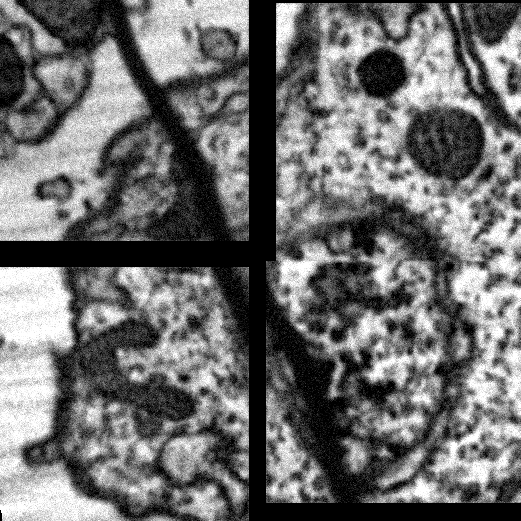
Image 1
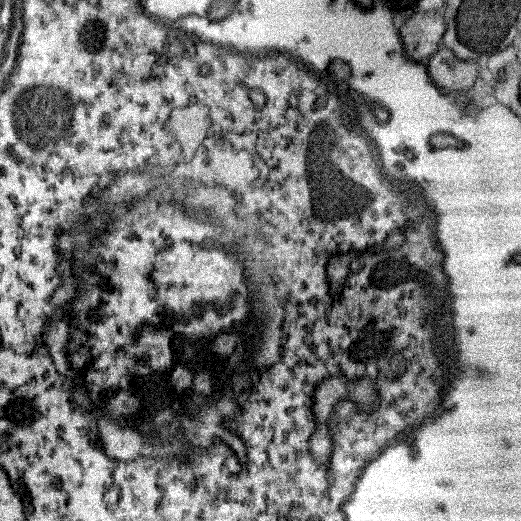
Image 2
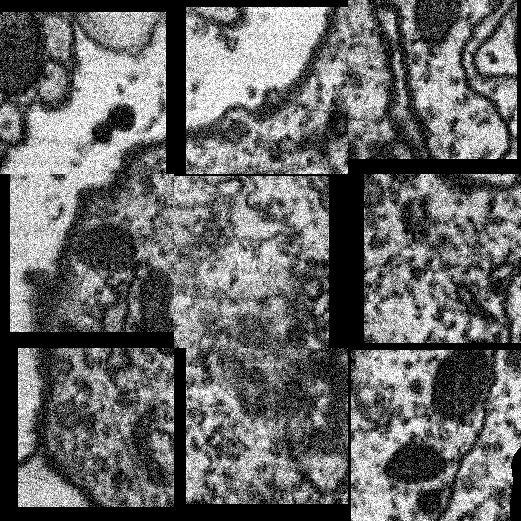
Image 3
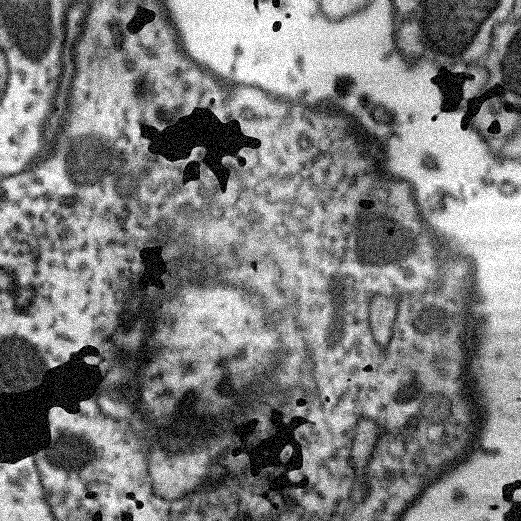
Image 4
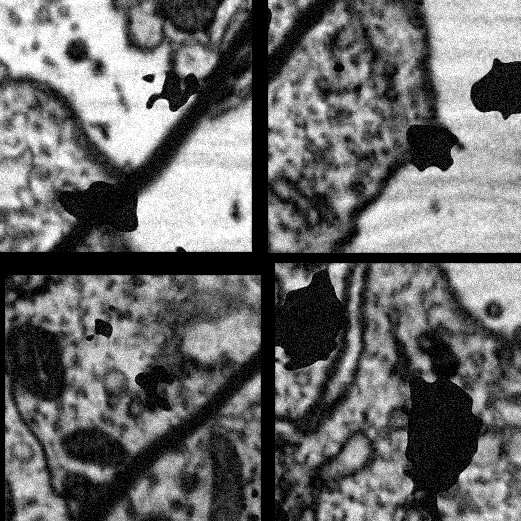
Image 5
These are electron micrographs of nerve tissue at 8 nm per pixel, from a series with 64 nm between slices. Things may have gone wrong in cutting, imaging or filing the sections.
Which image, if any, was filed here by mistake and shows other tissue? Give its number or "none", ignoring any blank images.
none

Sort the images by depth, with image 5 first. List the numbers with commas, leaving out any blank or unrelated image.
5, 3, 4, 2, 1

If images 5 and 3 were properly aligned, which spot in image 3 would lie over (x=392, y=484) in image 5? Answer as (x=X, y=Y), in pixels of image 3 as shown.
(x=377, y=259)

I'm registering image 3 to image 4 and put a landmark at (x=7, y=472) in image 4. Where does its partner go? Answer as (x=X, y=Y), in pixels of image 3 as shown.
(x=484, y=480)

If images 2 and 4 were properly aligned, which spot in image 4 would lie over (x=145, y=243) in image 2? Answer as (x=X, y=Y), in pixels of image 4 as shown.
(x=191, y=284)

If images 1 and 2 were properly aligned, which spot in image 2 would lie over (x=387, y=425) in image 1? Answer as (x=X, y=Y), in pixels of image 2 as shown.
(x=121, y=404)

